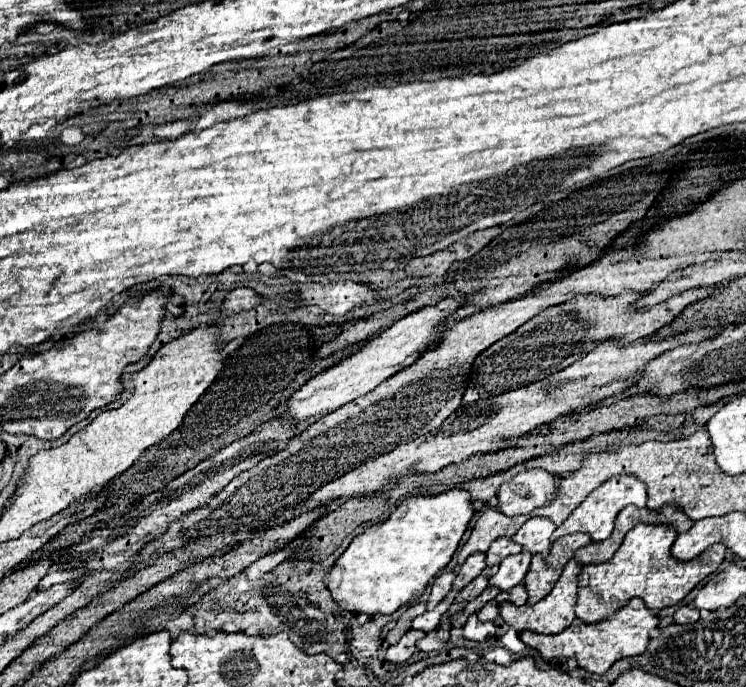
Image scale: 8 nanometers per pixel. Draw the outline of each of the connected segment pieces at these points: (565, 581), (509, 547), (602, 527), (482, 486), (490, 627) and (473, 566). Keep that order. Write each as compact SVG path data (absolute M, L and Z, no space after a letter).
M571 560L563 568L563 574L559 576L555 588L541 602L537 602L533 606L519 606L519 608L515 604L511 604L511 602L501 602L499 604L499 616L505 620L505 624L513 626L517 632L531 630L531 632L541 632L541 634L557 634L559 630L565 630L575 620L577 574L579 574L579 570L581 570L581 566L575 560Z
M497 538L491 544L491 548L487 550L487 566L489 568L491 566L497 566L497 564L501 564L503 558L507 558L507 556L511 556L515 552L521 552L521 550L515 550L515 548L517 548L515 542L511 542L509 538Z
M615 476L615 478L609 478L595 492L591 492L577 506L577 510L553 532L553 540L561 538L561 536L567 536L567 534L575 534L575 532L587 532L587 534L591 534L591 540L593 542L601 542L601 540L605 540L605 538L611 536L611 532L613 532L613 520L615 520L615 516L625 506L633 504L637 508L643 508L645 506L645 500L647 500L647 492L645 492L645 484L641 480L631 478L631 476Z
M519 466L511 468L511 470L505 470L503 474L491 474L491 478L475 478L475 482L465 482L463 486L467 486L469 494L473 500L481 500L481 502L489 502L489 498L493 498L499 490L499 486L513 478L517 474Z
M469 616L467 624L463 626L463 636L467 640L475 640L475 642L485 642L487 638L495 636L495 624L493 622L479 622L477 616Z
M481 552L471 554L471 556L461 564L461 568L459 568L459 572L457 572L457 578L455 578L455 582L453 582L453 588L455 588L455 590L461 590L461 588L467 586L473 578L477 578L477 576L483 572L483 568L485 568L485 554L481 554Z

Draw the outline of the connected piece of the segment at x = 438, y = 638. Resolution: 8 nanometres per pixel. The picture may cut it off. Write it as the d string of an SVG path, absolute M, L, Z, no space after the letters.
M439 626L439 628L435 628L433 632L425 634L425 638L421 638L421 640L417 642L417 650L421 650L421 652L441 650L447 640L449 640L449 626Z

